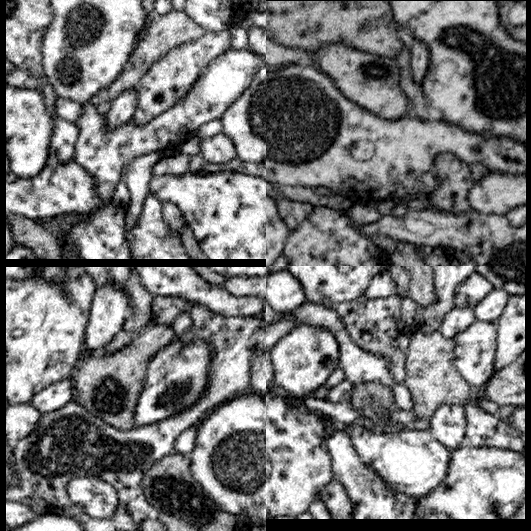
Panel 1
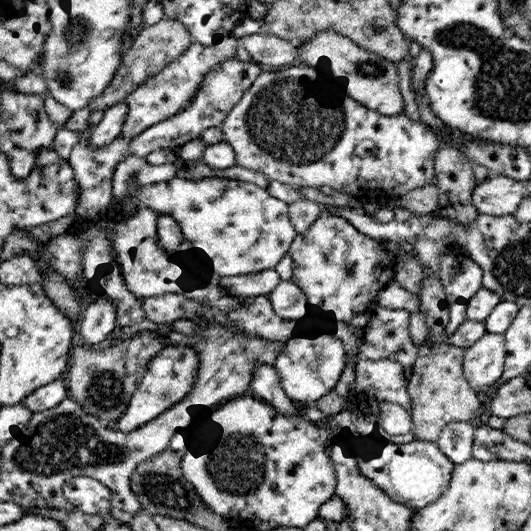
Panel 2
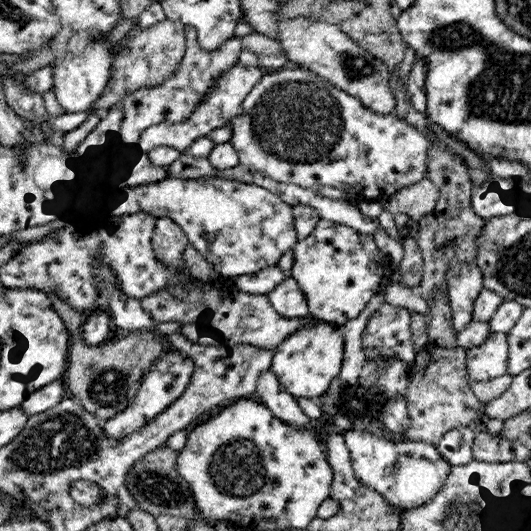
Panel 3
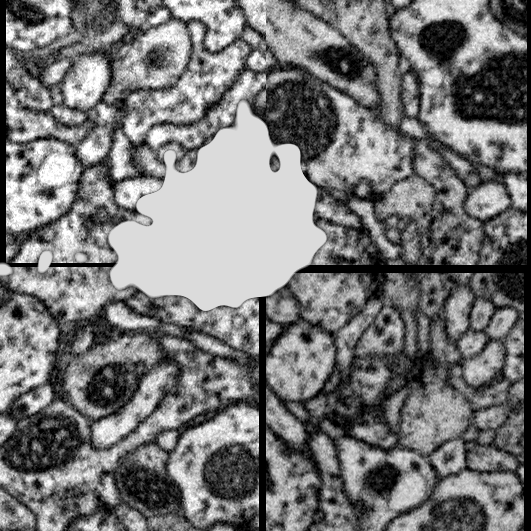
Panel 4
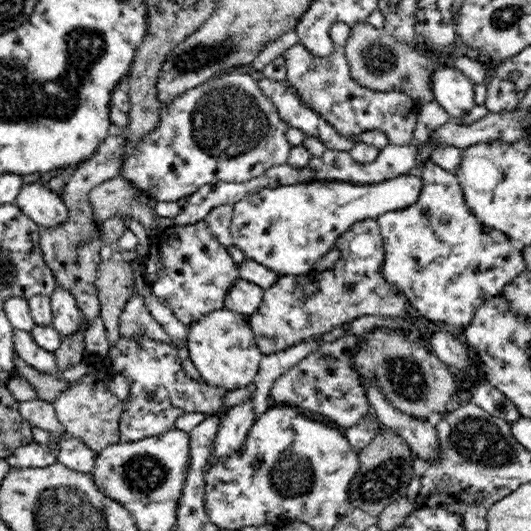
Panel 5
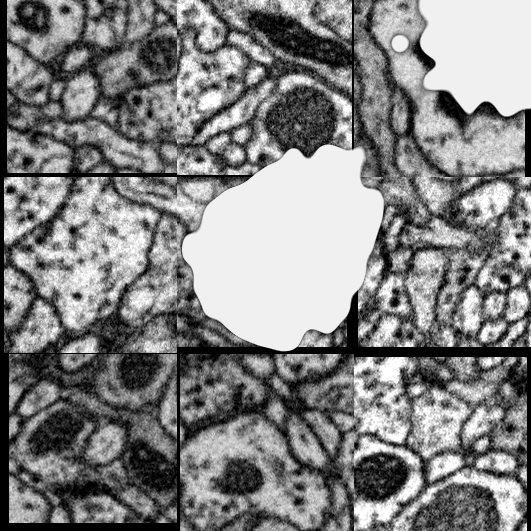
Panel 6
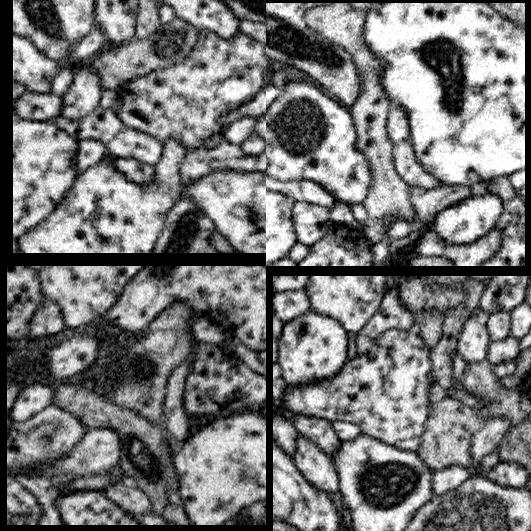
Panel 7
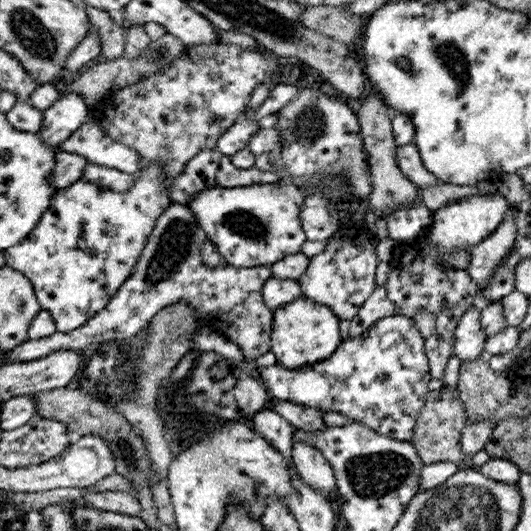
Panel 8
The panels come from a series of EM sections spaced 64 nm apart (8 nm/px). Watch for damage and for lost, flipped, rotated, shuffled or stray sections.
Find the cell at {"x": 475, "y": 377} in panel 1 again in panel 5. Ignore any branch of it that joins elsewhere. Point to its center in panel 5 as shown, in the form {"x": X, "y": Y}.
{"x": 24, "y": 346}

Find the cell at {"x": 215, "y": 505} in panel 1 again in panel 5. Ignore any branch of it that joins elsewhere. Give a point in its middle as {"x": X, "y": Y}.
{"x": 384, "y": 467}

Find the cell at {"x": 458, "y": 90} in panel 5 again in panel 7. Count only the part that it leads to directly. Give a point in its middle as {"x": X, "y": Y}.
{"x": 86, "y": 93}

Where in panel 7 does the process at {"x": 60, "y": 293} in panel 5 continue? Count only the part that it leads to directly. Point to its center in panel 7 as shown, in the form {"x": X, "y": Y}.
{"x": 474, "y": 340}

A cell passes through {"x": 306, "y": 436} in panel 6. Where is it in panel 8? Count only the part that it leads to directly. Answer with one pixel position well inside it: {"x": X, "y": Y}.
{"x": 315, "y": 471}

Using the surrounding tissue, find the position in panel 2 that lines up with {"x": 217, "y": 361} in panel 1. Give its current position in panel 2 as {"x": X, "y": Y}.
{"x": 211, "y": 360}

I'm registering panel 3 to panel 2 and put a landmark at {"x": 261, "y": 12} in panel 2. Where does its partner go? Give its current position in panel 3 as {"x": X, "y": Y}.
{"x": 261, "y": 12}

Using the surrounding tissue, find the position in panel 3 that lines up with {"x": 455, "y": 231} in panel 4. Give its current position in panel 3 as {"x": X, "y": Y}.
{"x": 460, "y": 232}

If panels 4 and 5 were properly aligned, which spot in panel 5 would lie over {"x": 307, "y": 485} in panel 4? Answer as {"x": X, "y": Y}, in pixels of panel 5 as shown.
{"x": 216, "y": 478}

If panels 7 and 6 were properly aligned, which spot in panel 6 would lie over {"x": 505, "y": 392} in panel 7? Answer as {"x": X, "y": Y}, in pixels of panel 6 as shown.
{"x": 493, "y": 384}

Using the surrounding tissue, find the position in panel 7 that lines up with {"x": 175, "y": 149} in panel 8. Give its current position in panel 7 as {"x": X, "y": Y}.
{"x": 188, "y": 136}

